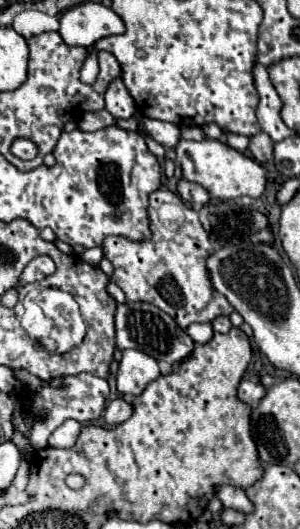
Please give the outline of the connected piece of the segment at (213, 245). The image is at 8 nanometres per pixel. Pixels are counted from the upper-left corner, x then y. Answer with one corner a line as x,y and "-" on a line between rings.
161,187
149,197
149,219
151,219
151,231
153,237
143,243
129,241
125,237
107,237
103,241
103,255
113,263
115,271
111,279
123,289
125,297
129,301
147,301
157,305
161,311
171,315
181,329
187,329
191,323
211,323
217,315
231,315
233,307
227,303
227,299
217,293
217,289
211,285
211,277
207,273
207,257
215,253
215,249
223,249
223,245
231,243
265,243
275,247
275,237
269,227
269,219
261,211
251,211
247,207
237,205
231,201
213,201
203,205
199,211
193,211
189,205
183,203
183,199
169,189

